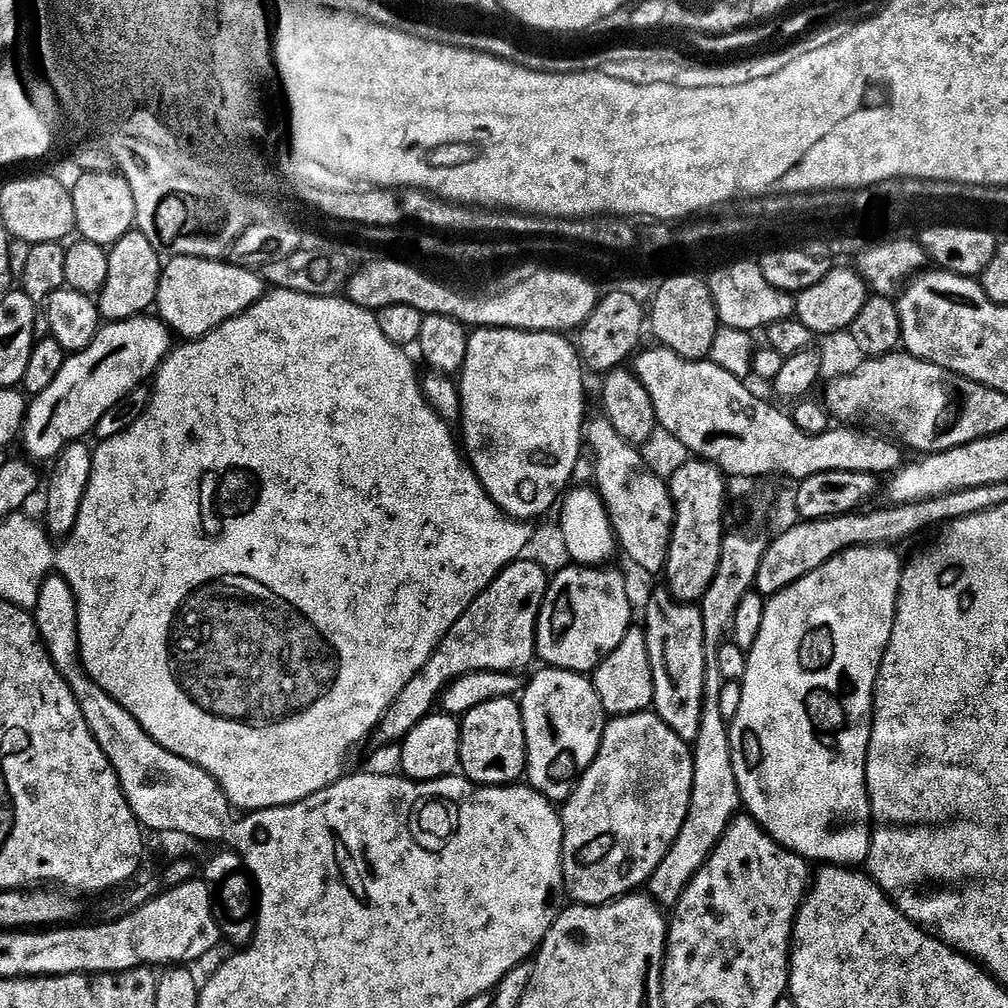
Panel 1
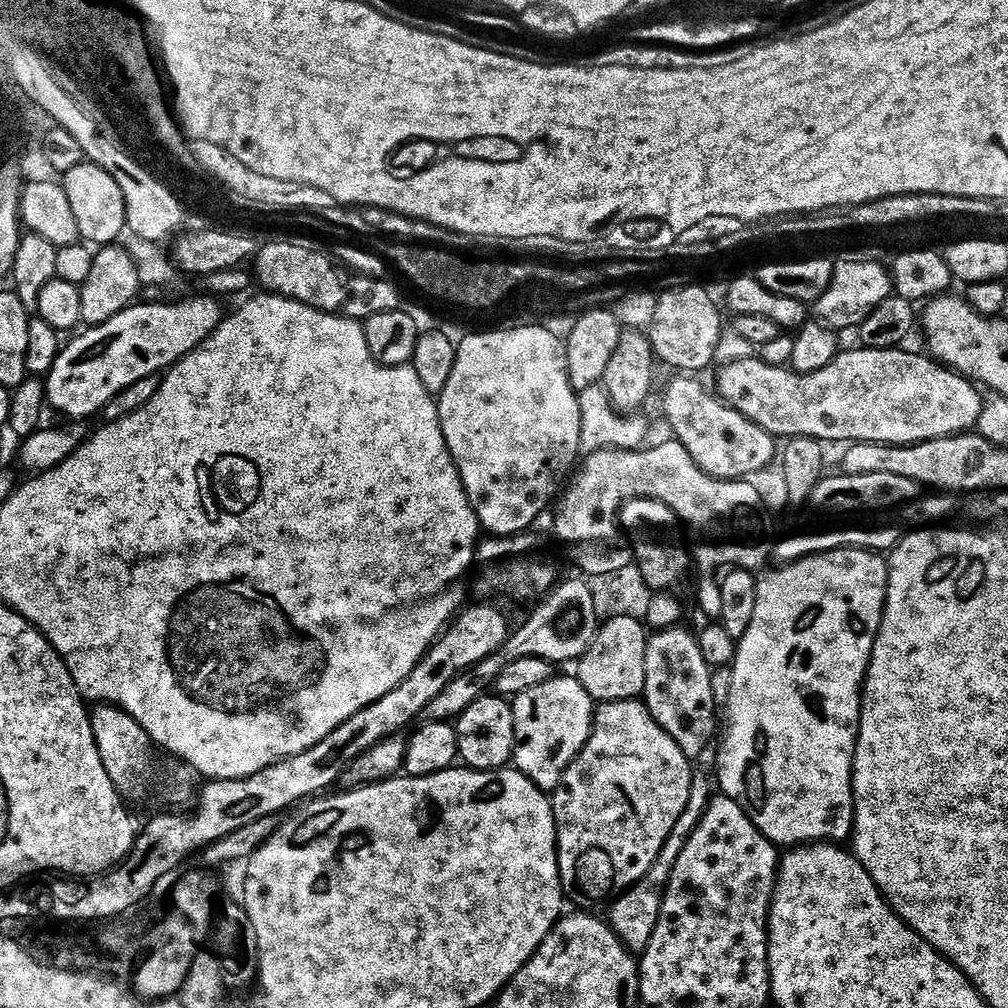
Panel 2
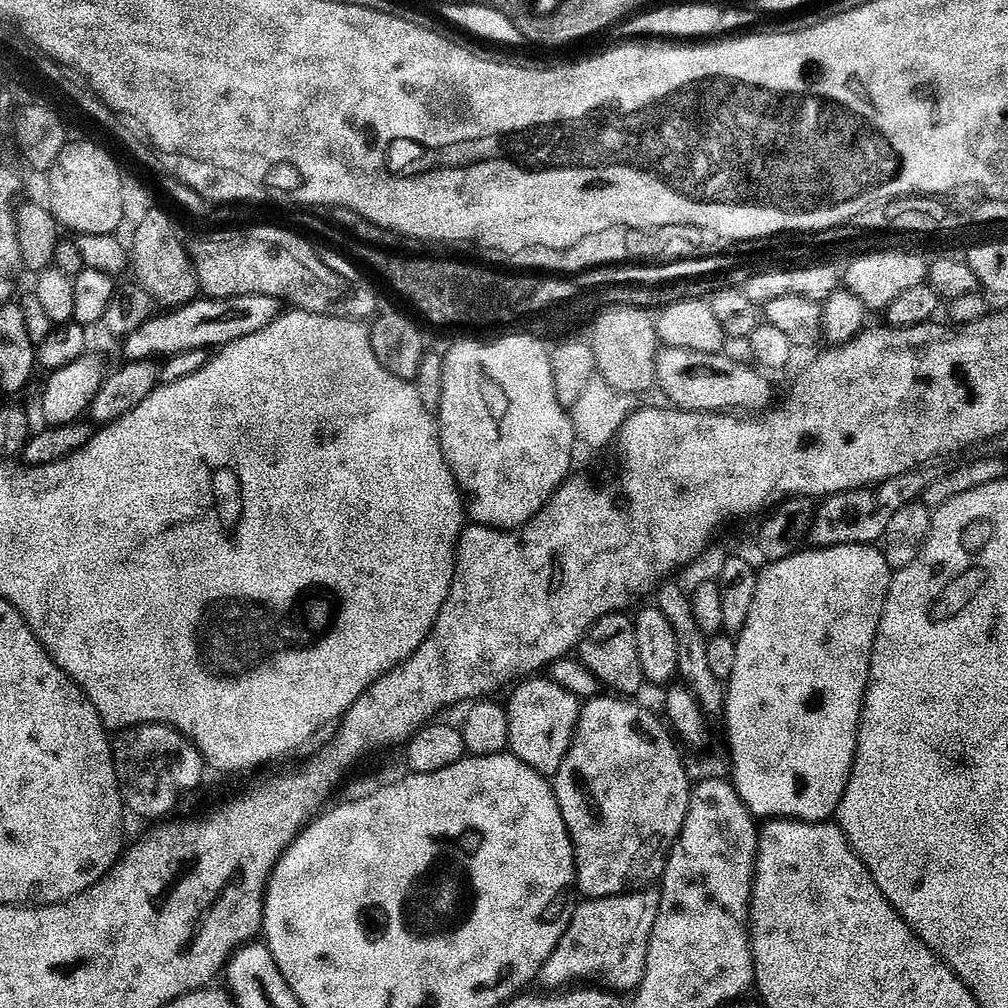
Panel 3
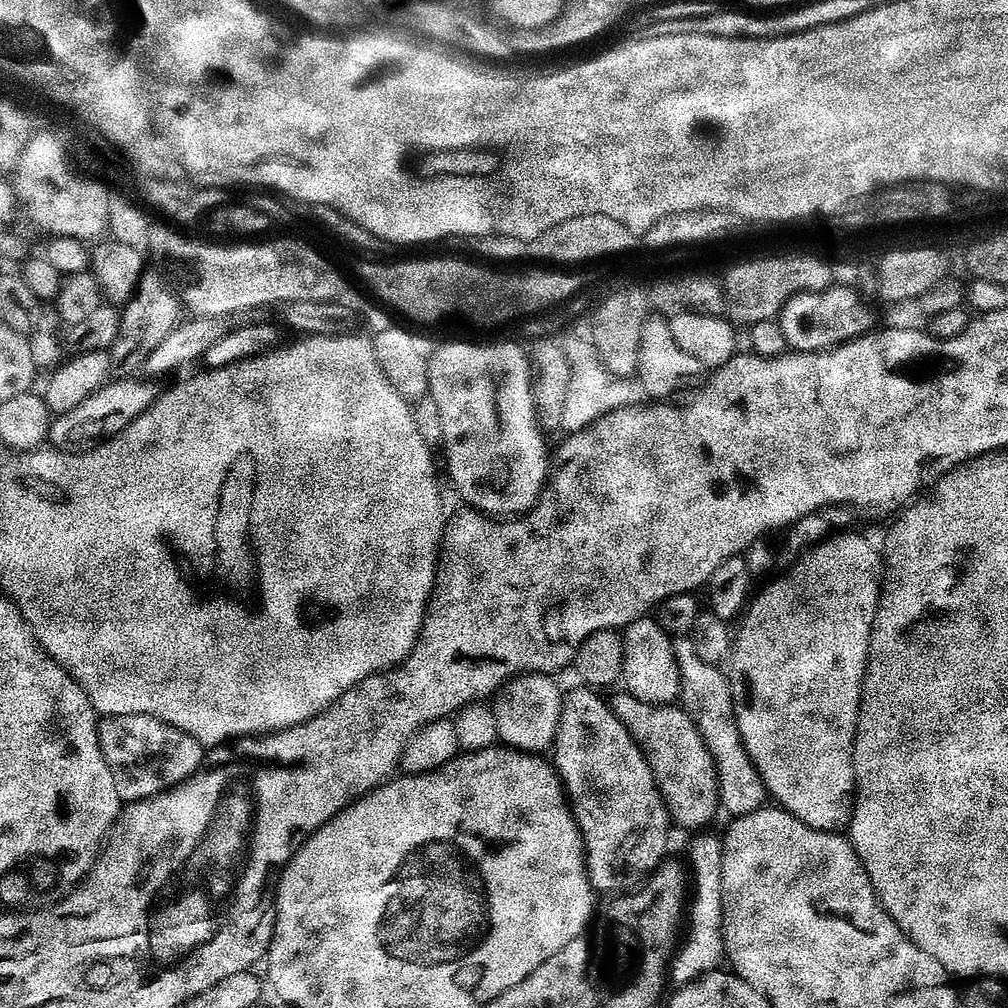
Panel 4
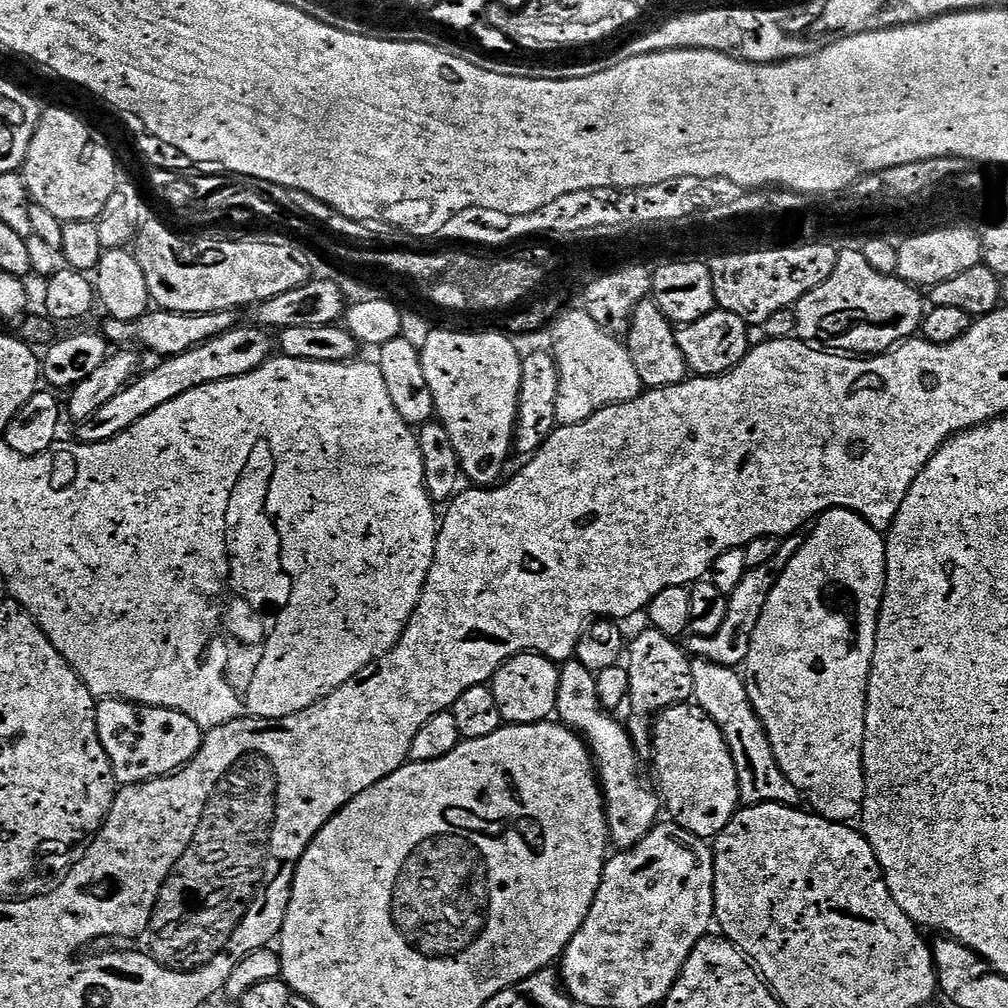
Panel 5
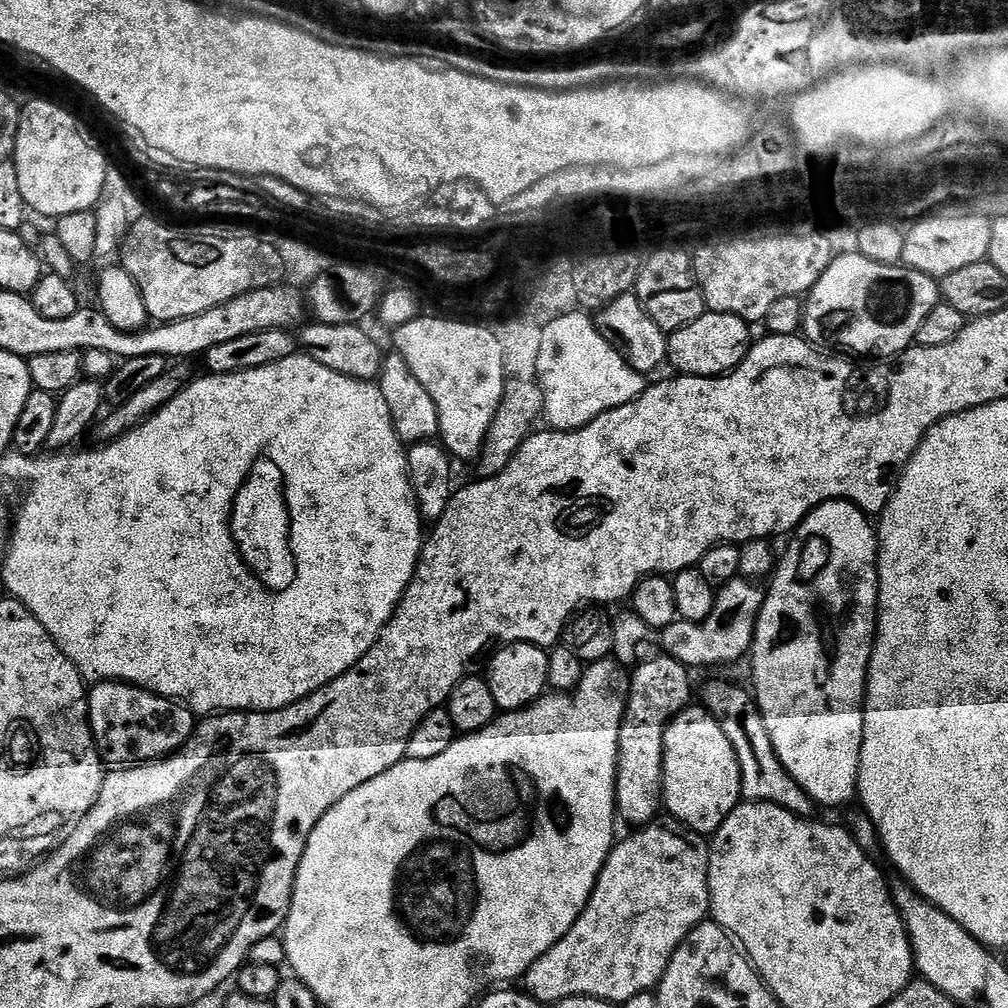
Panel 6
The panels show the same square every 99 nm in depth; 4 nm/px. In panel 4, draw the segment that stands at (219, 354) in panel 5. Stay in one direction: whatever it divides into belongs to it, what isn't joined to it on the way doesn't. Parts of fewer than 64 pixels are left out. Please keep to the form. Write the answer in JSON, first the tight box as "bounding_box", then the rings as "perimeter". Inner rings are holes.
{"bounding_box":[49,378,162,453],"perimeter":[[[120,378],[111,381],[85,400],[82,406],[62,416],[56,416],[52,422],[49,443],[60,452],[88,453],[103,443],[107,437],[111,438],[121,433],[141,417],[150,406],[156,404],[162,395],[162,388],[159,386],[161,385],[157,381],[146,378]]]}

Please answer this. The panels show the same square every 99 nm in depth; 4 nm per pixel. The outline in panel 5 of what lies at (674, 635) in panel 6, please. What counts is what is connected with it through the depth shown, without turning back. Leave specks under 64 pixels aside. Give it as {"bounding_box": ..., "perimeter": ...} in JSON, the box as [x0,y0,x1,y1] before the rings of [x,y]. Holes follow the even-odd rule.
{"bounding_box":[687,534,801,669],"perimeter":[[[796,534],[781,539],[778,550],[774,554],[774,558],[770,558],[770,562],[766,562],[757,568],[748,569],[748,573],[742,578],[742,582],[738,582],[738,586],[728,597],[726,622],[722,622],[718,634],[713,636],[689,635],[687,637],[687,651],[695,659],[709,660],[727,668],[739,669],[743,665],[750,654],[750,642],[754,638],[754,626],[758,626],[758,618],[762,618],[762,610],[766,610],[766,598],[770,598],[770,590],[774,590],[782,570],[786,570],[790,558],[794,558],[794,554],[799,550],[800,541],[801,537]]]}

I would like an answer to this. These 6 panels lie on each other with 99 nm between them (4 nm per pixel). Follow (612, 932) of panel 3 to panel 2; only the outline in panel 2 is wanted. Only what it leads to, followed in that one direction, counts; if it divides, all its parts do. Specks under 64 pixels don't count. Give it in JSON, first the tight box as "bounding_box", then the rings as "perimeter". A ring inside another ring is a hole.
{"bounding_box":[610,775,714,954],"perimeter":[[[693,775],[690,802],[686,802],[686,810],[682,810],[682,818],[678,818],[678,822],[666,842],[666,846],[662,846],[660,856],[656,859],[656,865],[634,887],[628,889],[611,905],[611,907],[613,906],[612,916],[610,915],[612,930],[618,933],[620,941],[634,954],[642,954],[648,949],[648,943],[654,934],[654,926],[658,926],[658,918],[664,901],[664,888],[670,882],[670,874],[674,870],[674,862],[678,862],[678,856],[682,854],[682,848],[686,846],[688,836],[698,826],[706,806],[712,800],[714,780],[711,775],[708,776]]]}

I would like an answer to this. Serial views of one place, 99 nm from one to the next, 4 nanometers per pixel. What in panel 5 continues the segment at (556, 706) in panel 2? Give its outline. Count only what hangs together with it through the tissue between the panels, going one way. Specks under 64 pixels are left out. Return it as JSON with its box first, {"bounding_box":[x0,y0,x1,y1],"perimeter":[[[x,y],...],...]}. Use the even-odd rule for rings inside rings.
{"bounding_box":[490,652,559,724],"perimeter":[[[520,652],[510,657],[492,675],[490,687],[498,702],[504,724],[543,724],[553,719],[558,698],[559,667],[536,652]]]}

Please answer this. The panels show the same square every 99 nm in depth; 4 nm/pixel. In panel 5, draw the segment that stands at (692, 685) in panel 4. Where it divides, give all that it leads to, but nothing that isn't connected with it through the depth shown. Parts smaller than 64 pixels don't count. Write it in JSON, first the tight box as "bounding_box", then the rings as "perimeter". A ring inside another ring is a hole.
{"bounding_box":[692,660,801,808],"perimeter":[[[692,660],[694,702],[722,730],[738,774],[740,798],[745,805],[784,804],[795,808],[801,803],[800,791],[786,778],[778,766],[774,750],[768,741],[764,723],[758,718],[748,697],[743,675],[735,668],[727,668],[709,660]]]}

